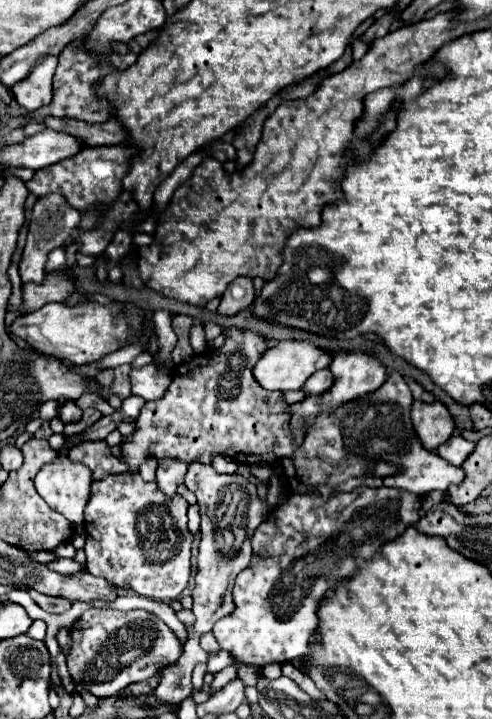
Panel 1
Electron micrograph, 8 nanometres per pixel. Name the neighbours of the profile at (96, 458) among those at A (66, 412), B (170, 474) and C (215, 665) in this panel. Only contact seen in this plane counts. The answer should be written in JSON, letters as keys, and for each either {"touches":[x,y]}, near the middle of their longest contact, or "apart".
{"A":"apart","B":"apart","C":"apart"}

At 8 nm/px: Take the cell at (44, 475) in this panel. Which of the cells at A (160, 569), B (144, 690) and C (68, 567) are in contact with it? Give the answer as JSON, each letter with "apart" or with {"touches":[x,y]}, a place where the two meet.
{"A":{"touches":[87,502]},"B":"apart","C":"apart"}

